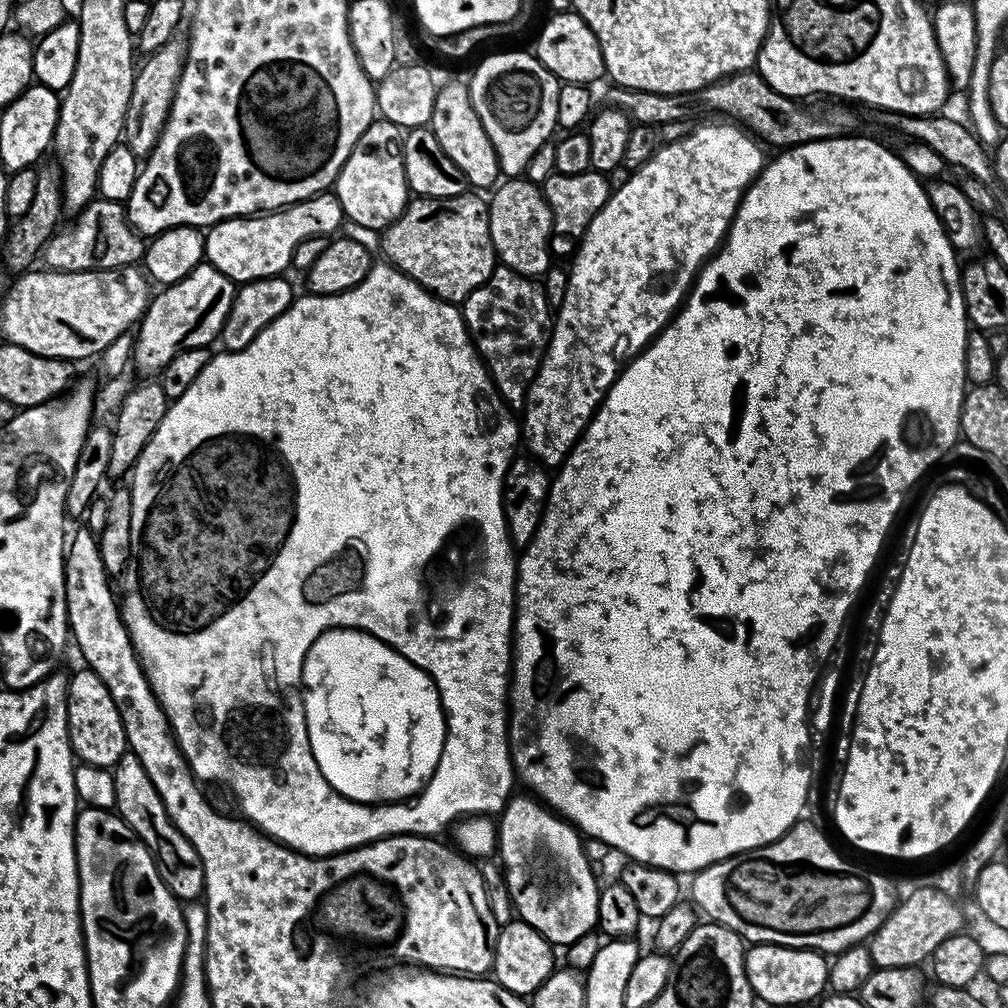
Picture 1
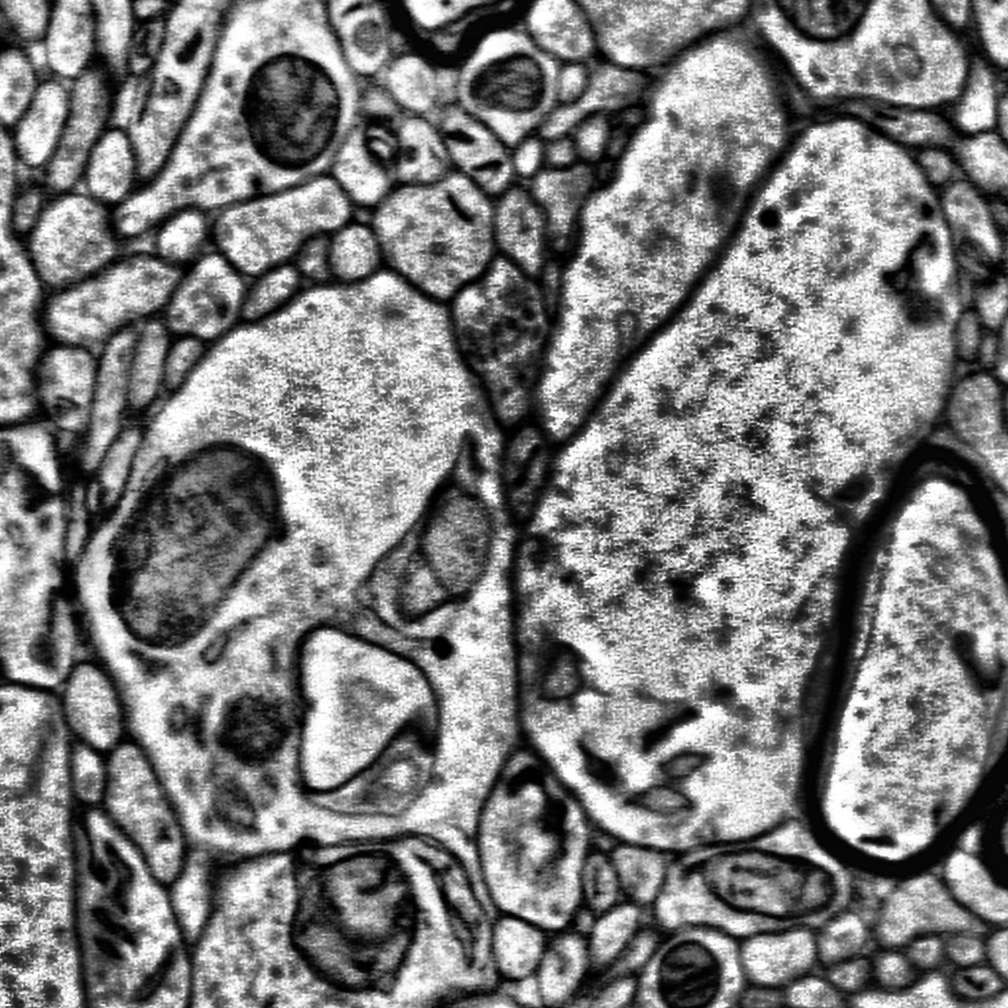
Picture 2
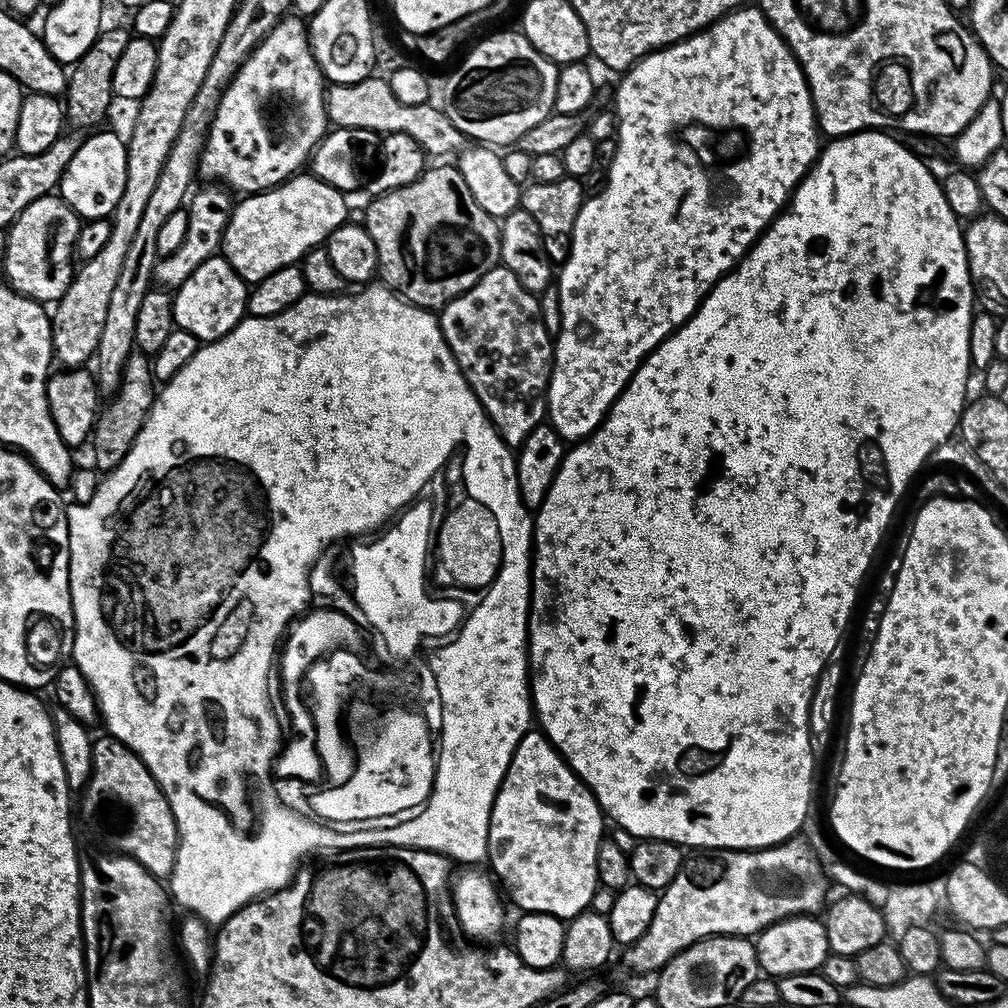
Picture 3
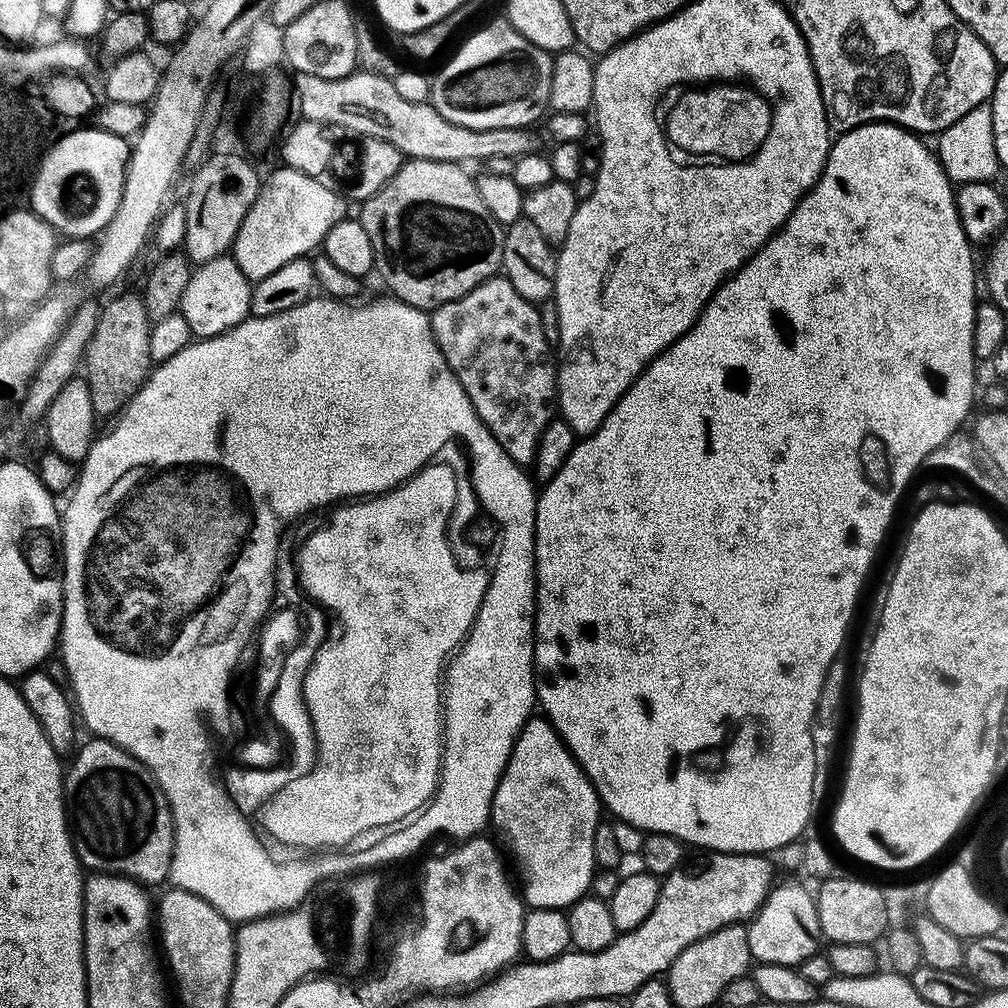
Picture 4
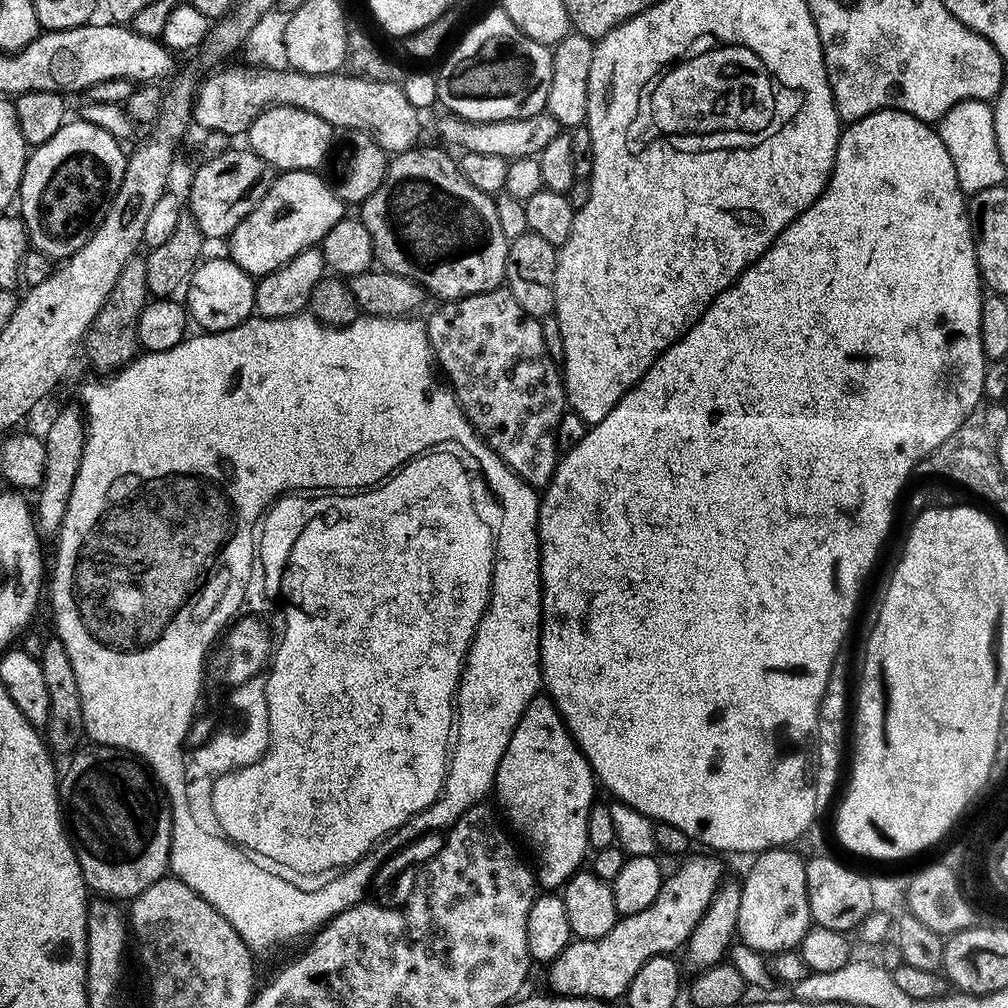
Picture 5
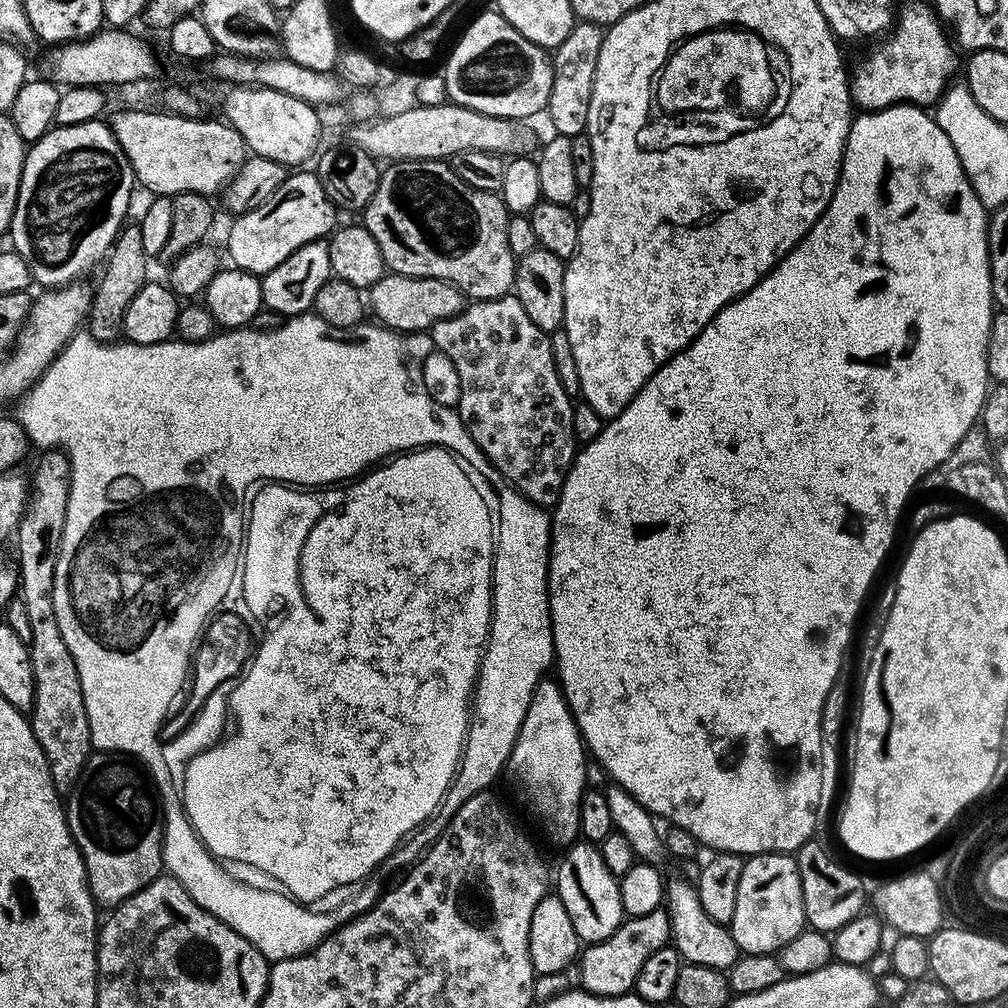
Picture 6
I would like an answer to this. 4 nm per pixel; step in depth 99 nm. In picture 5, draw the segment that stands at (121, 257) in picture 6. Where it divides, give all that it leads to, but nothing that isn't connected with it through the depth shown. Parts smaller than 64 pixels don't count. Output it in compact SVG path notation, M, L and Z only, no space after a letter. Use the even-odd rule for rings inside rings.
M134 258L126 262L122 274L118 274L118 282L114 282L114 290L102 302L102 310L90 322L88 335L84 338L83 351L88 351L88 360L97 368L97 373L111 374L126 367L138 355L138 318L145 304L150 299L146 286L146 266L143 259Z

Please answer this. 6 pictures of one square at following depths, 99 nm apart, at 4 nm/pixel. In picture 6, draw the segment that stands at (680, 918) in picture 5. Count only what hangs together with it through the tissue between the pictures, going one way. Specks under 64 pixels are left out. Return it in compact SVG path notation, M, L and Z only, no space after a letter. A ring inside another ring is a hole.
M657 910L645 916L633 916L625 919L620 928L614 930L608 938L596 943L589 943L581 951L578 957L578 968L580 964L580 984L579 987L588 992L595 993L596 996L621 996L633 991L636 987L636 979L642 964L652 951L667 945L670 940L668 914L667 911Z

